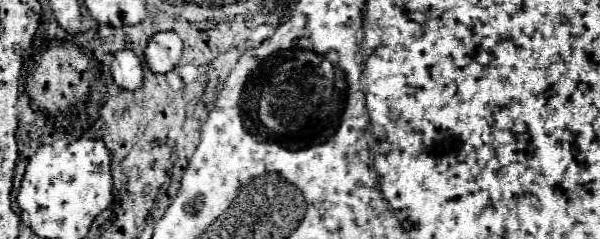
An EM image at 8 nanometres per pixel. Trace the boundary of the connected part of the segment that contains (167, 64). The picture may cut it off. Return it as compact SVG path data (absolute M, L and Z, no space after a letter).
M157 32L145 48L145 60L155 74L165 74L175 68L183 52L183 42L175 32Z

